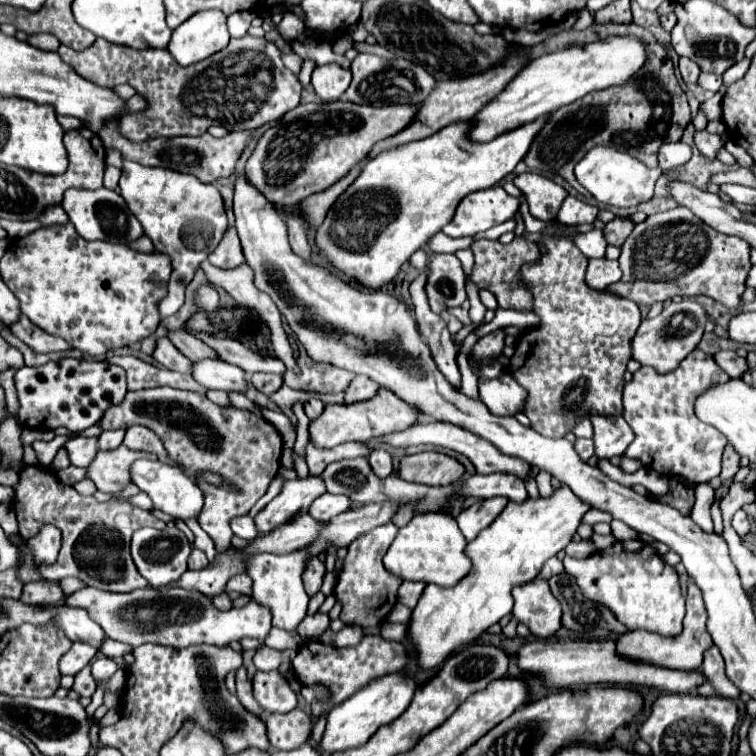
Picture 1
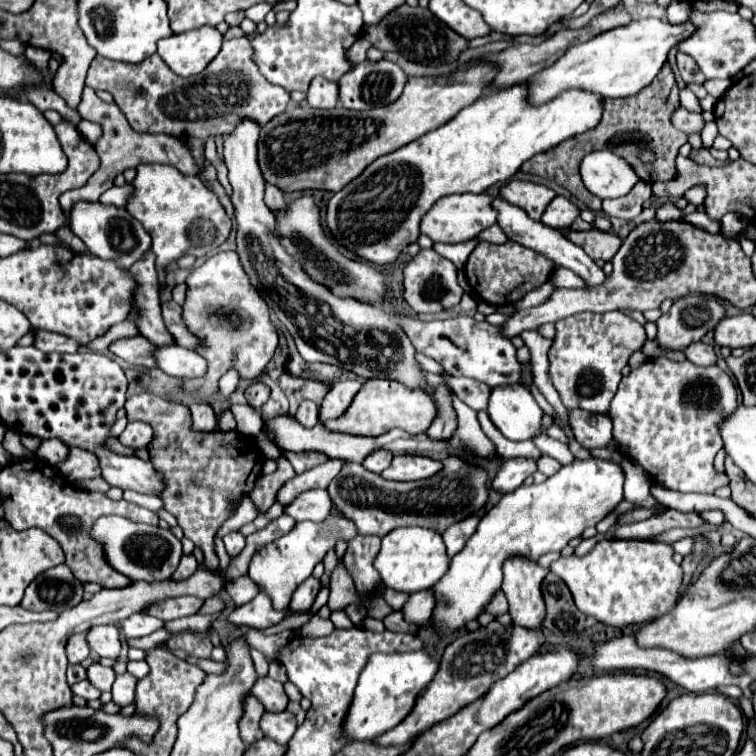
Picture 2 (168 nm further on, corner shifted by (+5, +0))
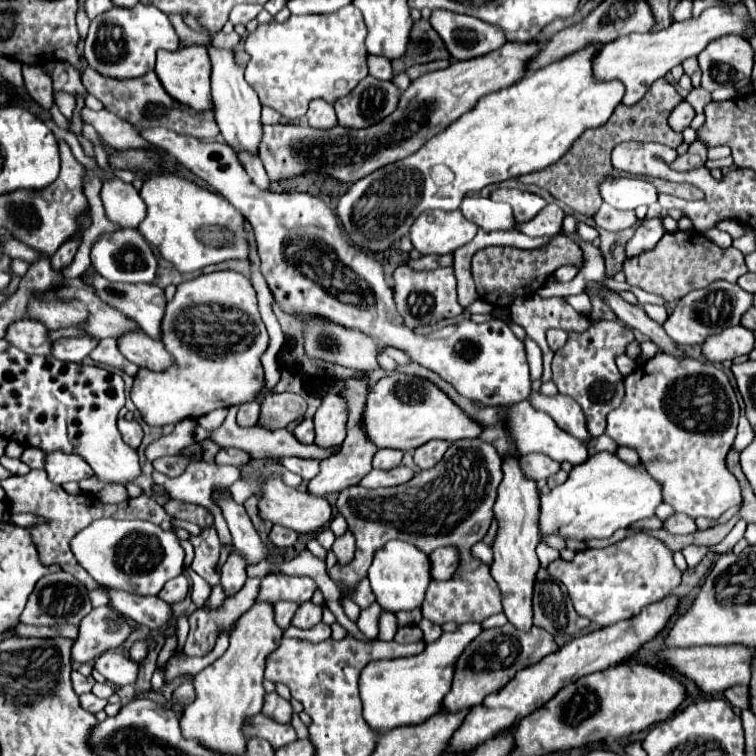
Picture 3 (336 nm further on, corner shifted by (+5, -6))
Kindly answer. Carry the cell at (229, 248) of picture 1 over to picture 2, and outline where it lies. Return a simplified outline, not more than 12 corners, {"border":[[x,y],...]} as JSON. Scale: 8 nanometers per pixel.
{"border":[[238,254],[188,280],[184,320],[202,336],[212,396],[236,366],[256,378],[278,334]]}

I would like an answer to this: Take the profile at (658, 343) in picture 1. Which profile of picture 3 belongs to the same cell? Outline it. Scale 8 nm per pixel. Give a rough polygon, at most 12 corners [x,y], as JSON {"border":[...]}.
{"border":[[714,282],[686,294],[664,322],[680,344],[740,324],[752,294]]}

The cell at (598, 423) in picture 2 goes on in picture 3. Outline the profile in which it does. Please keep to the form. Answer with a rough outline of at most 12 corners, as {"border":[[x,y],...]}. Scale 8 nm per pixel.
{"border":[[532,390],[532,408],[568,434],[588,440],[582,408],[566,394],[544,396]]}

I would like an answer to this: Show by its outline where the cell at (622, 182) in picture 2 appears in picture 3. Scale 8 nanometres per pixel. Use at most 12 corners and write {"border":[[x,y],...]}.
{"border":[[608,178],[600,194],[616,210],[658,200],[656,186],[640,178]]}

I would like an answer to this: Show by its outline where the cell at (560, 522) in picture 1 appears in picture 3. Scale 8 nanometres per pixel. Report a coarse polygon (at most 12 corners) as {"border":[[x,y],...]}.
{"border":[[598,452],[542,494],[542,534],[610,538],[664,502],[646,464]]}

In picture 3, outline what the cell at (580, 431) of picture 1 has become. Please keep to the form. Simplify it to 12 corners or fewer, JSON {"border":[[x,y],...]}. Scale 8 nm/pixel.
{"border":[[518,296],[512,322],[542,348],[544,382],[550,380],[552,328],[584,332],[588,318],[564,298]]}

